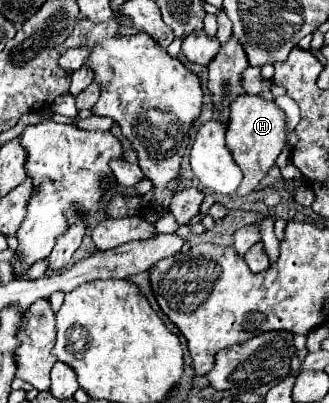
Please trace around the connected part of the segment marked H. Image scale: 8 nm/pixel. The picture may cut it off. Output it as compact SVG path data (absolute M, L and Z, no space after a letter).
M238 96L230 104L230 124L226 130L226 146L232 152L236 164L244 172L244 180L240 188L232 194L232 198L242 198L250 194L256 184L266 176L266 172L276 164L276 158L286 146L286 116L284 112L272 102L262 96Z

